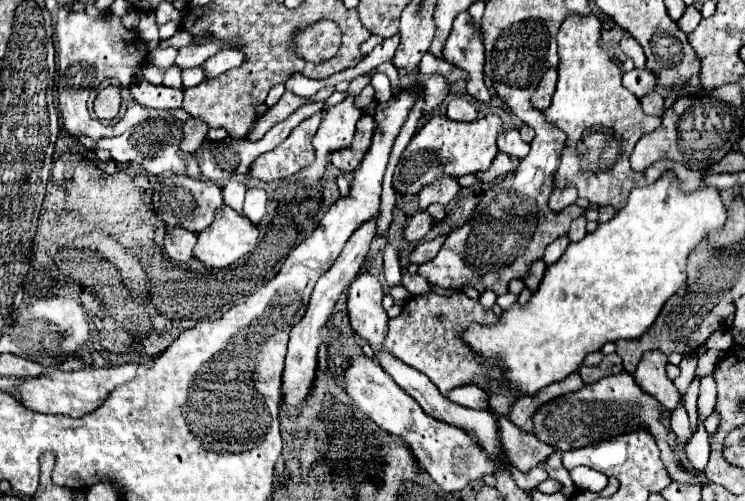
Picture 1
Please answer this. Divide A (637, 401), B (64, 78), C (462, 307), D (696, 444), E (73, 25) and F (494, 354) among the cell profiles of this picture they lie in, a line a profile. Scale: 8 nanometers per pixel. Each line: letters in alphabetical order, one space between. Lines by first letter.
A
B E
C
D
F

